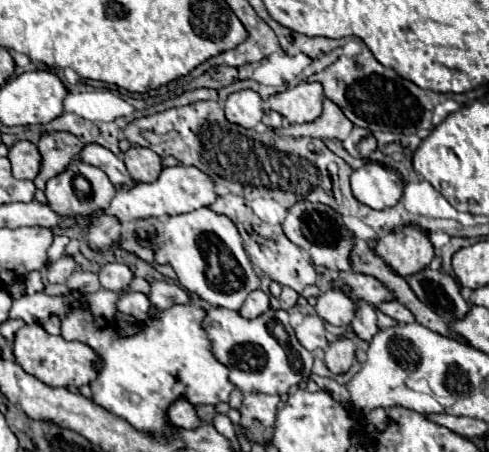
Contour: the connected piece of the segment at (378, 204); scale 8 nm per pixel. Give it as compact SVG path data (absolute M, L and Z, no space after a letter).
M365 163L351 175L351 189L357 201L371 209L387 209L397 205L405 183L399 175L381 163Z

